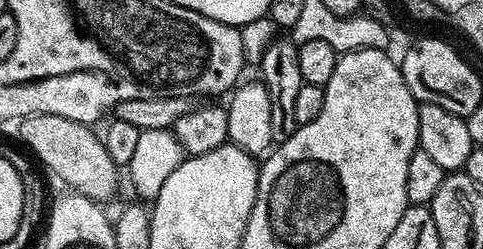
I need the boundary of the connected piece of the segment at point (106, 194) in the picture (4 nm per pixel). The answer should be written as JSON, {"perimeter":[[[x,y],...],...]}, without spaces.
{"perimeter":[[[33,113],[20,120],[18,127],[19,135],[28,148],[23,147],[36,160],[39,158],[67,189],[76,195],[84,195],[99,205],[114,197],[115,190],[119,187],[120,172],[109,153],[105,153],[102,138],[96,132],[94,135],[90,126],[75,122],[63,114]]]}

